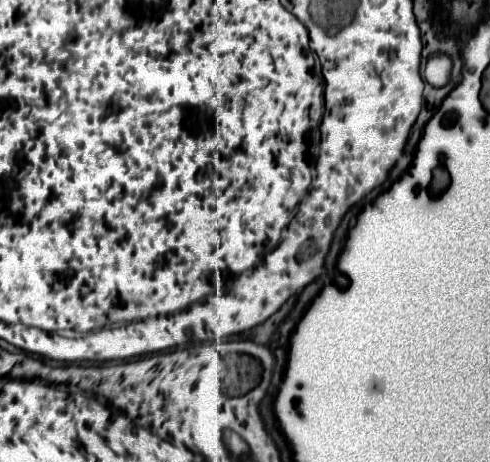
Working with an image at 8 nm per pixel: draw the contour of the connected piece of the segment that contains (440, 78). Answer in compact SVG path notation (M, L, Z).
M431 54L427 58L427 66L425 66L425 72L423 72L423 78L435 86L435 88L441 88L449 82L451 78L451 68L453 68L453 62L447 54Z

